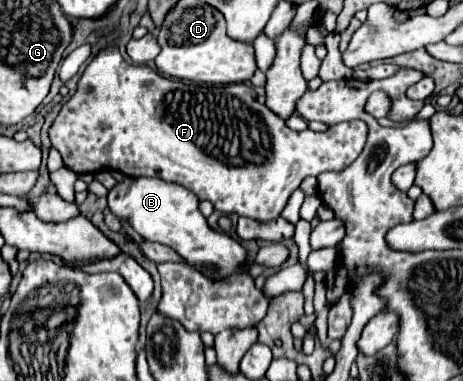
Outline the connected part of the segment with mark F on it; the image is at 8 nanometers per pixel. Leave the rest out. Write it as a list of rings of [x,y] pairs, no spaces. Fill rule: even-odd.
[[[109,48],[87,66],[77,92],[61,108],[49,128],[49,136],[53,146],[61,150],[65,166],[77,174],[95,174],[111,168],[129,178],[161,178],[185,186],[199,200],[209,200],[221,214],[271,220],[283,212],[289,196],[299,188],[305,176],[347,168],[365,146],[367,124],[351,120],[335,124],[327,132],[293,132],[285,126],[283,118],[273,114],[265,104],[259,104],[255,90],[243,82],[227,86],[199,86],[169,80],[147,66],[127,64],[117,48]]]

